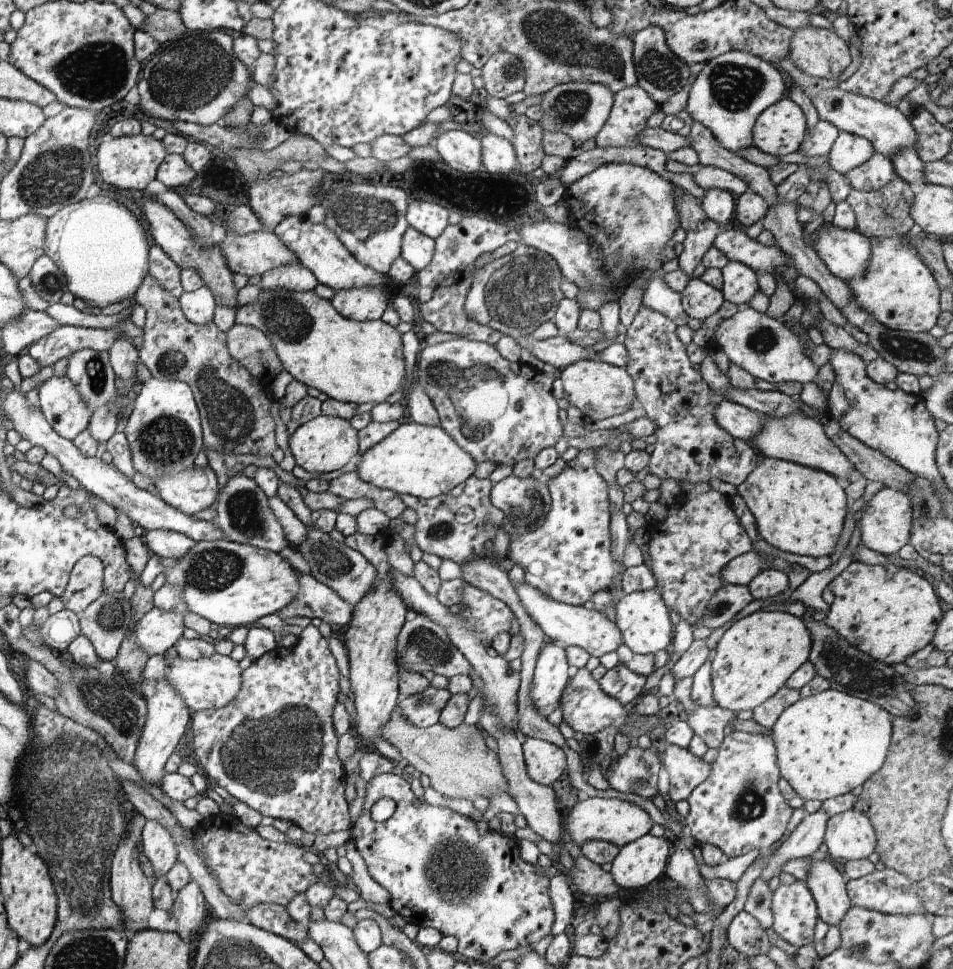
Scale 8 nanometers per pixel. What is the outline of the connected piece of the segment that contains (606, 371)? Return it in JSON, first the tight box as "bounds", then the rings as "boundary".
{"bounds":[559,360,636,422],"boundary":[[[580,360],[561,370],[559,379],[564,386],[564,399],[583,413],[585,420],[596,422],[622,415],[636,405],[634,384],[625,368],[603,361]]]}

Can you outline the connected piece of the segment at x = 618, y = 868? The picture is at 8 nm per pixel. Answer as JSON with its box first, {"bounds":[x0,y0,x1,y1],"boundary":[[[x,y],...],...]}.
{"bounds":[610,834,674,892],"boundary":[[[646,834],[619,848],[610,874],[622,890],[638,892],[665,877],[665,869],[674,848],[670,835],[660,838]]]}

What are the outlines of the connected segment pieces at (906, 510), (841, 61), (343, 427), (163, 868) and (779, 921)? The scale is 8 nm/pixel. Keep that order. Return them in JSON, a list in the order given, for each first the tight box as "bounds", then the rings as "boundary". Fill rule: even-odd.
[{"bounds":[857,487,913,555],"boundary":[[[891,487],[882,488],[862,508],[862,516],[857,523],[862,545],[882,555],[898,553],[903,546],[910,542],[913,521],[911,513],[910,498],[905,492],[894,490]]]},{"bounds":[788,25,852,80],"boundary":[[[812,25],[794,30],[792,40],[790,40],[788,57],[800,70],[806,72],[806,74],[828,80],[839,80],[839,76],[852,63],[848,42],[840,38],[834,30],[816,28]]]},{"bounds":[289,415,359,473],"boundary":[[[319,415],[317,418],[299,426],[289,438],[289,448],[295,465],[307,472],[330,473],[349,468],[356,459],[359,440],[358,433],[350,421],[339,417]]]},{"bounds":[142,820,177,879],"boundary":[[[156,820],[147,821],[142,830],[142,850],[144,859],[153,868],[154,879],[166,876],[177,865],[177,842],[174,842],[173,834]]]},{"bounds":[773,882,819,947],"boundary":[[[805,882],[780,884],[773,892],[773,929],[776,934],[798,947],[813,945],[819,919],[816,902]]]}]

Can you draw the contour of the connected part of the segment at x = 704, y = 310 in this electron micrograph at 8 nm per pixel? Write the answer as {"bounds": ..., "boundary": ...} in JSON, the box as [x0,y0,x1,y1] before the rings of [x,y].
{"bounds":[681,278,726,323],"boundary":[[[701,278],[690,279],[688,286],[681,293],[682,309],[691,317],[692,323],[696,320],[704,322],[714,316],[724,302],[726,298],[721,290],[709,286]]]}

